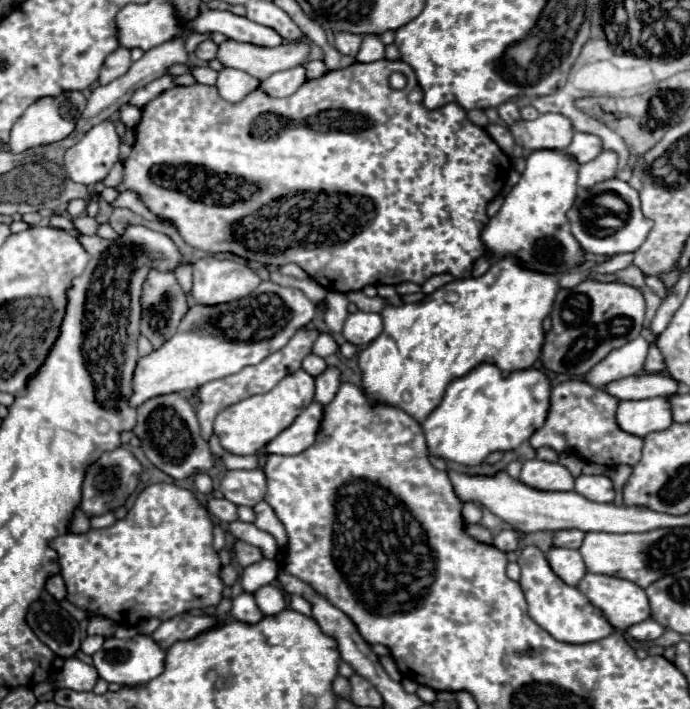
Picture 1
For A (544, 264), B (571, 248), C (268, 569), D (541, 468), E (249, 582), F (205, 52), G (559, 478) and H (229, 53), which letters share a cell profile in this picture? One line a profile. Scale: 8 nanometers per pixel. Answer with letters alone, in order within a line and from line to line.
A B
C E
D G
F
H

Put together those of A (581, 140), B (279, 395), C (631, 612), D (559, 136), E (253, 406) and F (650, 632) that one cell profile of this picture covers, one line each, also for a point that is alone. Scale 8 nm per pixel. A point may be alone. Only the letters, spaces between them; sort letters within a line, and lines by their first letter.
A
B E
C
D
F

